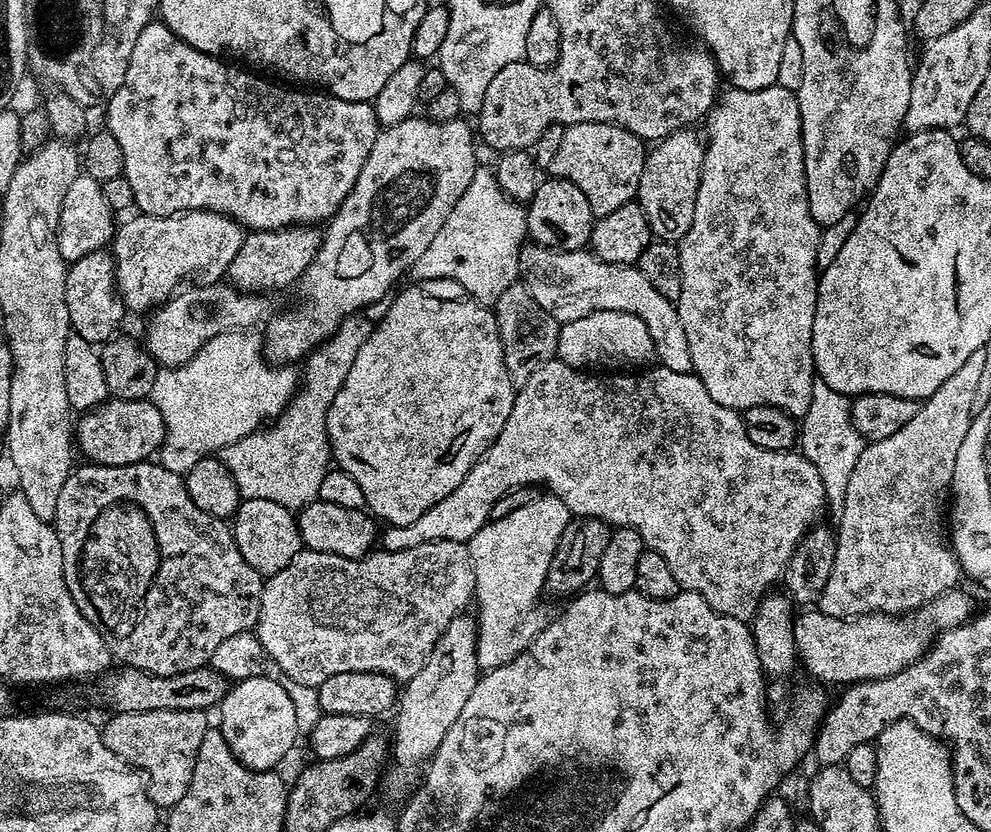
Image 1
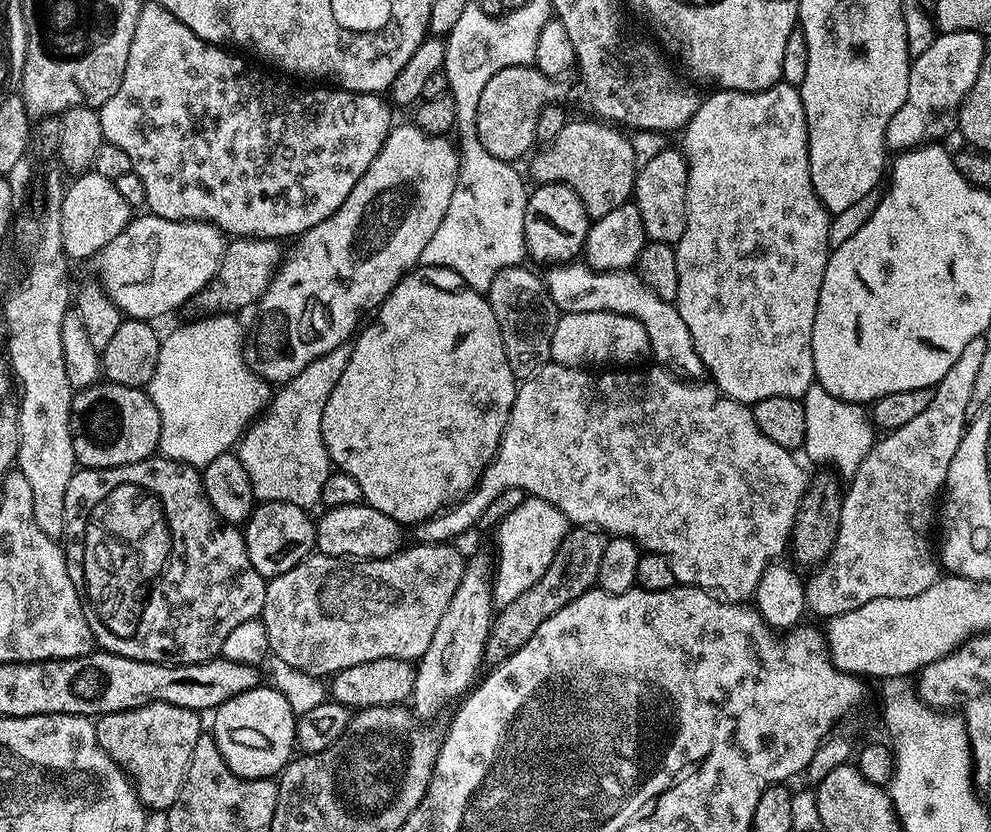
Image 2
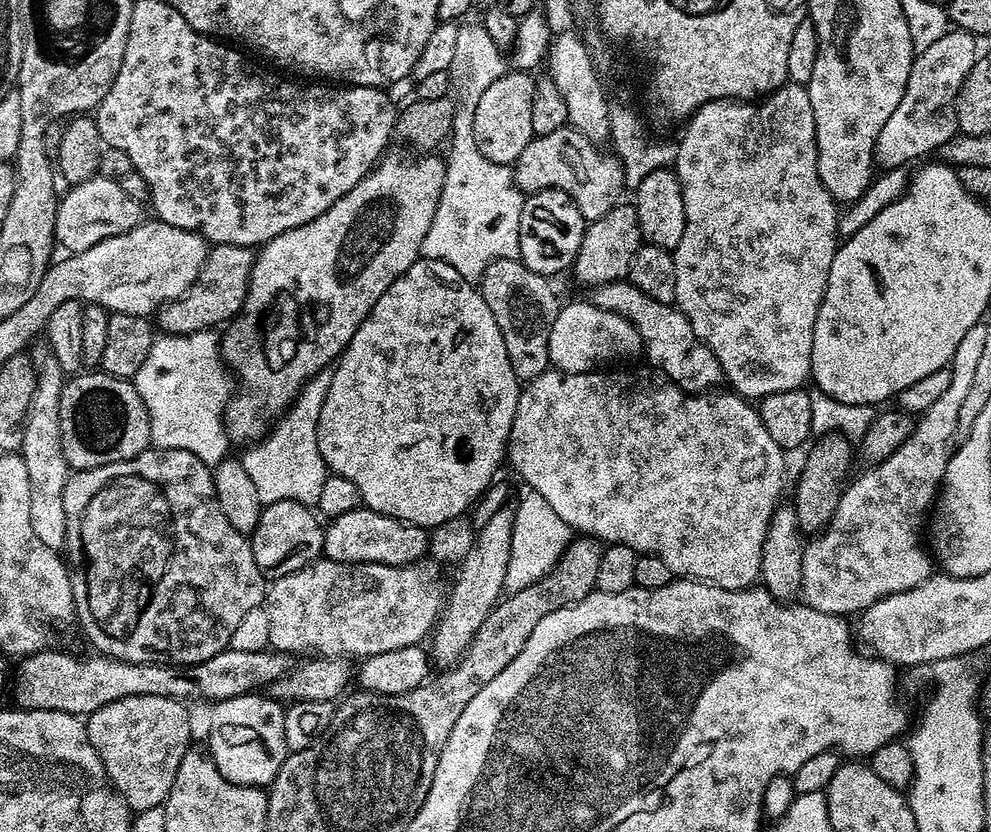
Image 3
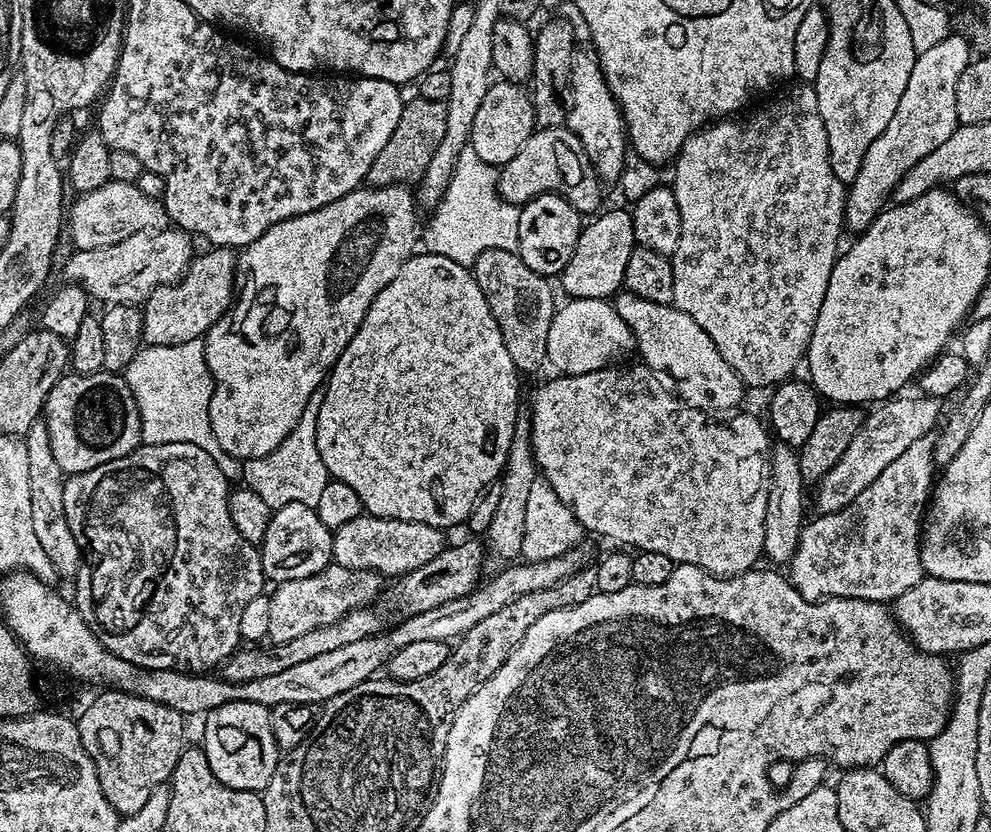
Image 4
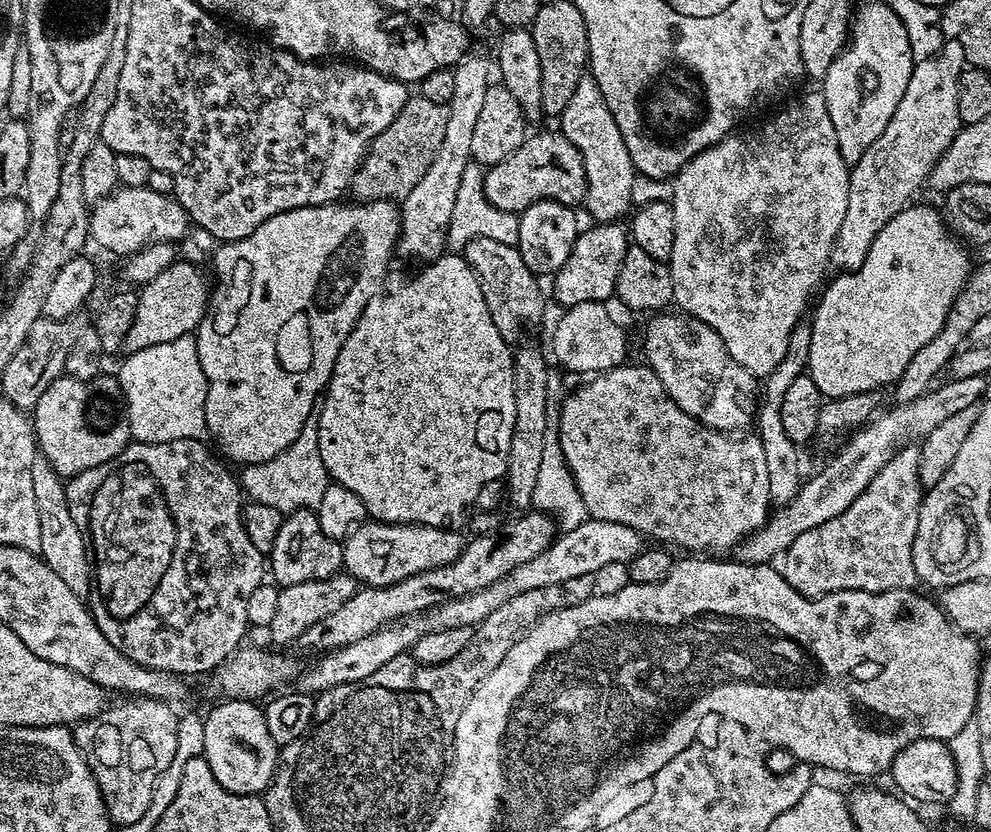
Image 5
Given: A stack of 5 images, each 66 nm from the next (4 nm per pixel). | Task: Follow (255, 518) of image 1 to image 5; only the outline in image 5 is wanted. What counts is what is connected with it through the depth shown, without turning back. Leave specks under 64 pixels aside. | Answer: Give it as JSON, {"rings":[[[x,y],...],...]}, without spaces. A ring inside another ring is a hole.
{"rings":[[[299,508],[297,512],[285,515],[284,525],[278,532],[278,538],[270,553],[270,576],[277,585],[289,588],[298,586],[298,582],[325,580],[337,575],[343,567],[343,543],[322,534],[322,526],[318,526],[315,511]]]}

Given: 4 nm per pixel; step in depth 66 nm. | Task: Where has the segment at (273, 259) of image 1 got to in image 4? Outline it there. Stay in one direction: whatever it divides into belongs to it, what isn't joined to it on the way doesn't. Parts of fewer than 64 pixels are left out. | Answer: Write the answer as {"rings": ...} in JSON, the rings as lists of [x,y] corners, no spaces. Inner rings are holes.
{"rings":[[[215,246],[207,249],[209,252],[193,255],[192,263],[179,281],[166,286],[158,286],[154,294],[145,298],[142,311],[142,334],[144,344],[148,346],[174,346],[182,342],[194,342],[205,336],[214,326],[214,322],[221,320],[227,314],[234,303],[234,293],[238,288],[238,256],[233,249],[217,248]]]}

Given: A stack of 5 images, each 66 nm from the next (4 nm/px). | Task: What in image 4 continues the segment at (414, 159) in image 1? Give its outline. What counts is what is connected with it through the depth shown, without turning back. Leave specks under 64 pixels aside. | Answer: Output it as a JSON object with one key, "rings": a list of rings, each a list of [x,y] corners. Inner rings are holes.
{"rings":[[[391,184],[381,188],[361,186],[310,214],[298,214],[294,218],[286,218],[270,226],[270,230],[266,230],[262,238],[239,249],[238,295],[227,314],[218,322],[214,322],[214,326],[210,326],[208,333],[202,337],[213,383],[210,426],[225,457],[233,456],[237,462],[262,458],[270,454],[270,450],[282,446],[282,438],[286,438],[286,434],[290,434],[290,430],[298,426],[298,418],[302,418],[302,410],[306,410],[310,398],[321,391],[322,385],[327,381],[328,373],[338,362],[342,350],[346,350],[350,338],[354,338],[358,326],[362,326],[362,318],[366,318],[366,310],[370,310],[374,298],[378,298],[380,291],[390,282],[394,282],[394,274],[398,274],[398,270],[402,270],[405,262],[417,251],[418,241],[422,236],[422,220],[420,224],[420,216],[416,213],[416,208],[418,209],[418,200],[411,187],[402,184]]]}

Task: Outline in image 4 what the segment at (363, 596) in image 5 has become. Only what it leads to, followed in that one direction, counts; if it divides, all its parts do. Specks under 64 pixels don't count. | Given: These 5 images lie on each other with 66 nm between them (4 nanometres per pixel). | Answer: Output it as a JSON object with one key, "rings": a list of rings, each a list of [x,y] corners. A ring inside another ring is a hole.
{"rings":[[[469,538],[461,544],[445,546],[442,554],[426,566],[418,566],[418,570],[410,570],[399,577],[397,588],[393,594],[381,593],[379,598],[367,608],[355,608],[341,620],[320,626],[318,630],[310,630],[310,634],[301,634],[299,638],[290,638],[290,642],[264,646],[244,646],[232,653],[222,665],[223,679],[232,684],[242,684],[266,678],[270,674],[279,674],[290,666],[298,666],[309,658],[318,658],[318,654],[330,654],[330,650],[339,650],[341,646],[350,646],[350,642],[365,640],[378,636],[386,626],[395,625],[401,620],[408,620],[414,614],[422,614],[426,610],[434,610],[434,606],[442,606],[446,602],[454,602],[458,598],[468,596],[481,583],[480,563],[486,560],[486,552],[481,541]]]}

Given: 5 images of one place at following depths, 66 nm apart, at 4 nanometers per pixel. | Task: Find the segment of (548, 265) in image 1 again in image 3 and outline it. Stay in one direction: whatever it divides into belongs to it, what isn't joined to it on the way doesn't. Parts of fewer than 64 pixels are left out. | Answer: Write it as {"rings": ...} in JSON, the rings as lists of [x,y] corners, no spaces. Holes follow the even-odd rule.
{"rings":[[[627,279],[595,285],[591,292],[591,304],[617,312],[636,327],[644,343],[643,355],[645,357],[648,355],[648,360],[652,363],[649,365],[655,371],[667,376],[683,392],[700,394],[705,391],[704,356],[706,357],[706,349],[699,342],[692,342],[688,348],[688,340],[693,339],[692,325],[680,313],[679,308],[662,302],[654,302],[650,294],[642,294],[642,290],[638,290],[638,286],[629,284]]]}

